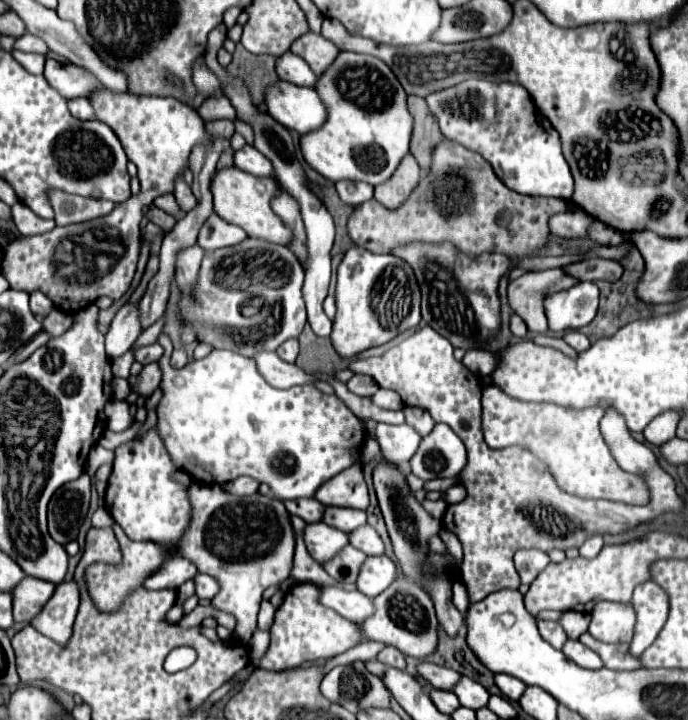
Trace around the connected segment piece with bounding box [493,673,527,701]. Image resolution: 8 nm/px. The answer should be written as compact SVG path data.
M503 673L495 675L493 679L495 679L497 687L501 689L501 693L503 693L507 699L511 699L511 701L517 701L517 699L523 695L525 687L527 687L527 685L521 683L519 679L515 679L515 677L511 677L511 675L503 675Z

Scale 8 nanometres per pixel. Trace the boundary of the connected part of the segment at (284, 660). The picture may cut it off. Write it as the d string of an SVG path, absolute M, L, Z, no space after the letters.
M299 583L285 595L281 607L275 611L271 641L265 655L257 663L259 669L267 669L267 671L293 669L307 661L335 657L359 643L361 635L357 625L343 619L339 613L319 605L317 599L319 599L319 587L313 583Z

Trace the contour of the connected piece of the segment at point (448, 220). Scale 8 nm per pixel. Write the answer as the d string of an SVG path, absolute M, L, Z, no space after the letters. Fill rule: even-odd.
M445 137L431 153L429 171L421 173L421 181L413 189L413 195L409 195L401 207L389 211L371 199L353 211L347 229L357 245L373 253L389 253L393 247L411 241L451 241L467 255L485 251L527 255L545 245L549 235L547 221L561 211L569 211L563 199L529 197L511 191L479 153Z

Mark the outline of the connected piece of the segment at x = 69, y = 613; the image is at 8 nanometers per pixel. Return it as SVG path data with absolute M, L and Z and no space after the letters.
M75 581L61 583L57 585L49 603L45 603L45 607L41 609L41 615L37 615L37 619L33 619L33 623L29 625L33 625L39 633L57 641L59 645L65 645L71 637L77 607L79 607L79 589Z

